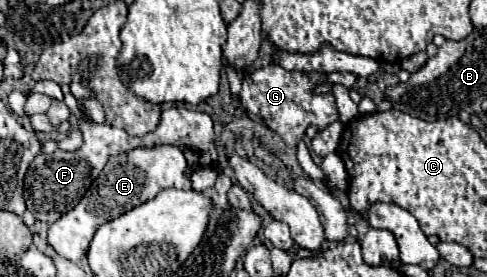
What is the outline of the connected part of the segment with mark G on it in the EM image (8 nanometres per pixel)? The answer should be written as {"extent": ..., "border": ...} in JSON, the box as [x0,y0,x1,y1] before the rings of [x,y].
{"extent":[239,65,337,147],"border":[[[267,65],[261,69],[241,69],[243,89],[239,93],[241,109],[247,113],[255,113],[263,117],[269,129],[273,129],[289,147],[296,147],[305,135],[309,125],[317,125],[319,129],[337,121],[335,97],[331,93],[317,95],[315,83],[301,71],[285,71],[279,65]]]}

